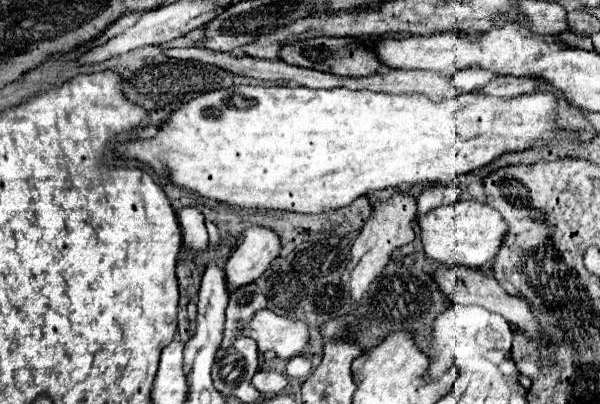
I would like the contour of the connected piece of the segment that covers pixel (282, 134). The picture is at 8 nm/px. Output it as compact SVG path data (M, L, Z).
M232 86L232 88L222 88L214 90L208 94L200 94L192 98L192 102L180 106L158 130L154 138L148 140L136 140L122 144L118 148L120 156L126 158L136 158L154 168L154 172L162 174L168 172L168 178L188 190L194 190L206 198L226 202L232 206L242 206L242 208L268 208L268 210L290 210L290 212L304 212L304 214L320 214L336 208L344 208L352 204L360 196L368 196L378 190L402 190L406 186L414 184L450 184L456 176L470 174L474 170L480 170L494 160L502 158L504 154L522 154L536 144L552 142L554 140L554 128L558 116L558 98L554 92L532 92L532 94L522 94L516 98L496 98L490 94L480 94L480 92L468 92L460 94L456 98L432 102L432 98L424 94L384 94L384 92L372 92L372 90L348 90L348 88L332 88L332 90L312 90L304 86Z

